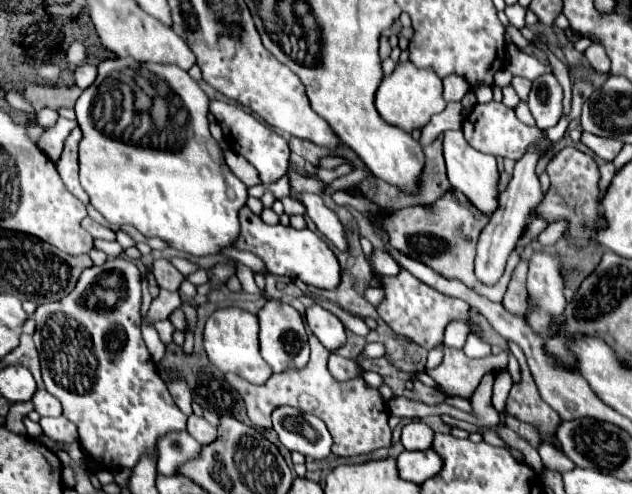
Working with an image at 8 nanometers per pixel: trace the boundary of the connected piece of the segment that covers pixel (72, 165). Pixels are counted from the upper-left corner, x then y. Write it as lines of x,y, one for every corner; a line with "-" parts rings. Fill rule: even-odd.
73,129
65,141
65,149
63,149
61,159
57,161
57,171
59,171
65,187
87,205
89,197
83,191
79,177
77,177
77,145
79,145
79,141
81,141
81,129

